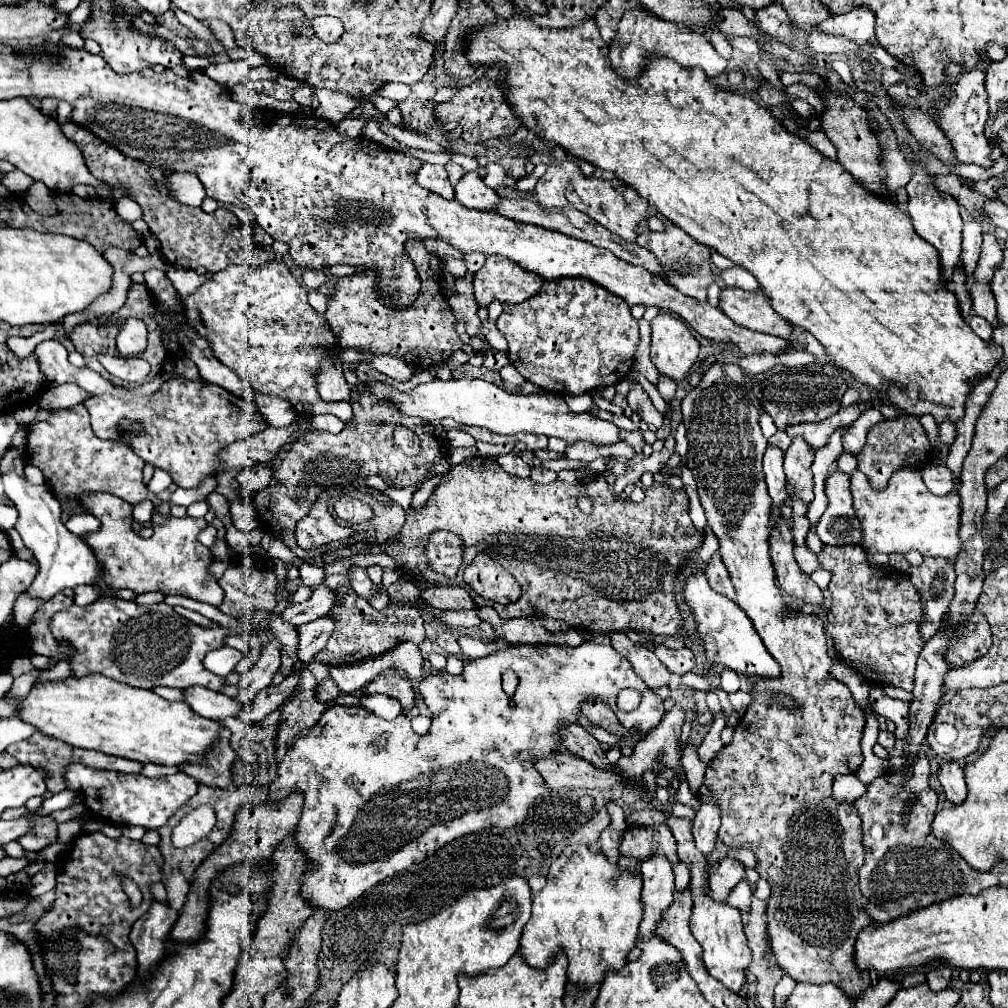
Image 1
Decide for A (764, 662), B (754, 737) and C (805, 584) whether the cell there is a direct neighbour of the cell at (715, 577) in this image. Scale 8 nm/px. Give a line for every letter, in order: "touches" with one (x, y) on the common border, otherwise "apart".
A: touches (715, 590)
B: touches (729, 574)
C: apart

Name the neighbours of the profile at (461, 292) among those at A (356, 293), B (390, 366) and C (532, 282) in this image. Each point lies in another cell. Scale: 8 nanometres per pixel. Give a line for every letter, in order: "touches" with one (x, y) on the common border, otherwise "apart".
A: touches (452, 310)
B: apart
C: touches (473, 293)

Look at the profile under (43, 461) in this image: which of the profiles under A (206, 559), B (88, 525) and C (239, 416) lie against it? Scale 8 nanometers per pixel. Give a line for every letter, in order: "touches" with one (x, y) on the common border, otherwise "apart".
A: touches (102, 492)
B: touches (79, 514)
C: touches (111, 438)

